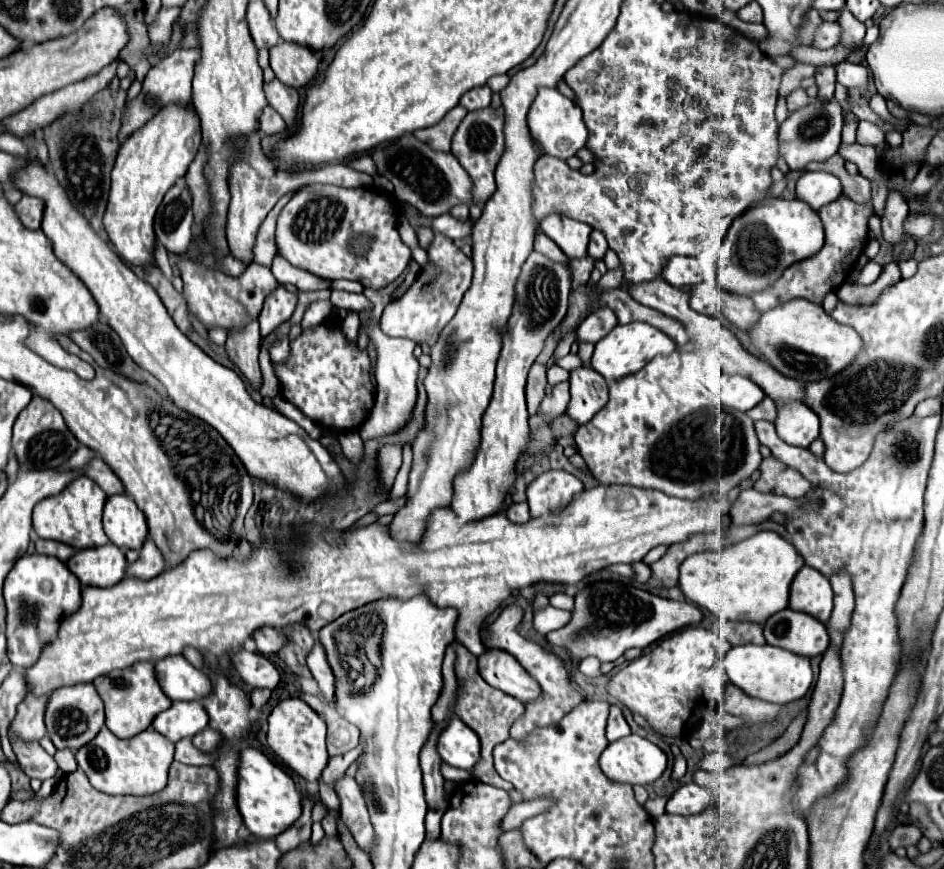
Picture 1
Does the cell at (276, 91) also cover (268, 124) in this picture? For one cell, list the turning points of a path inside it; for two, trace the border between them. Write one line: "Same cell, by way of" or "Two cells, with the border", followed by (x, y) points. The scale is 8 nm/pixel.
Two cells, with the border (268, 104), (281, 115), (289, 130)

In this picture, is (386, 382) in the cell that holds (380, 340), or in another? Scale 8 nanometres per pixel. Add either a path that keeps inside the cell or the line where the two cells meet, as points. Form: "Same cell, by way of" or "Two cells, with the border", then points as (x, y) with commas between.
Same cell, by way of (387, 361)

